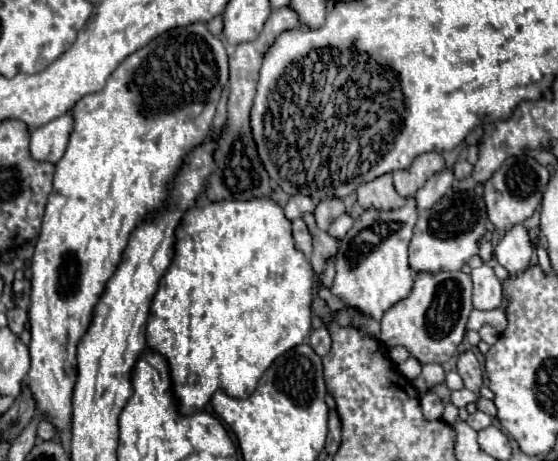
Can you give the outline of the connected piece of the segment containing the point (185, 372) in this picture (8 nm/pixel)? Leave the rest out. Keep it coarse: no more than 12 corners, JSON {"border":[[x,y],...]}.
{"border":[[272,199],[190,207],[146,325],[180,415],[310,335]]}

